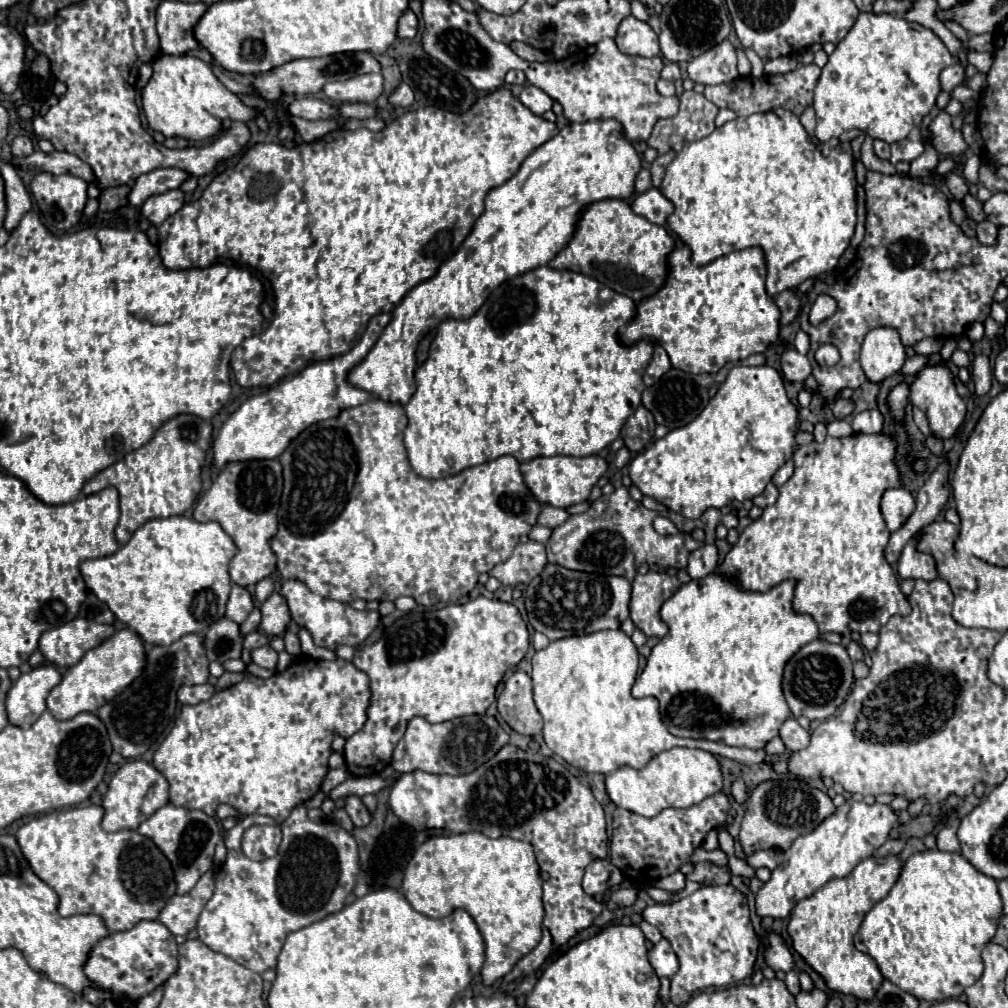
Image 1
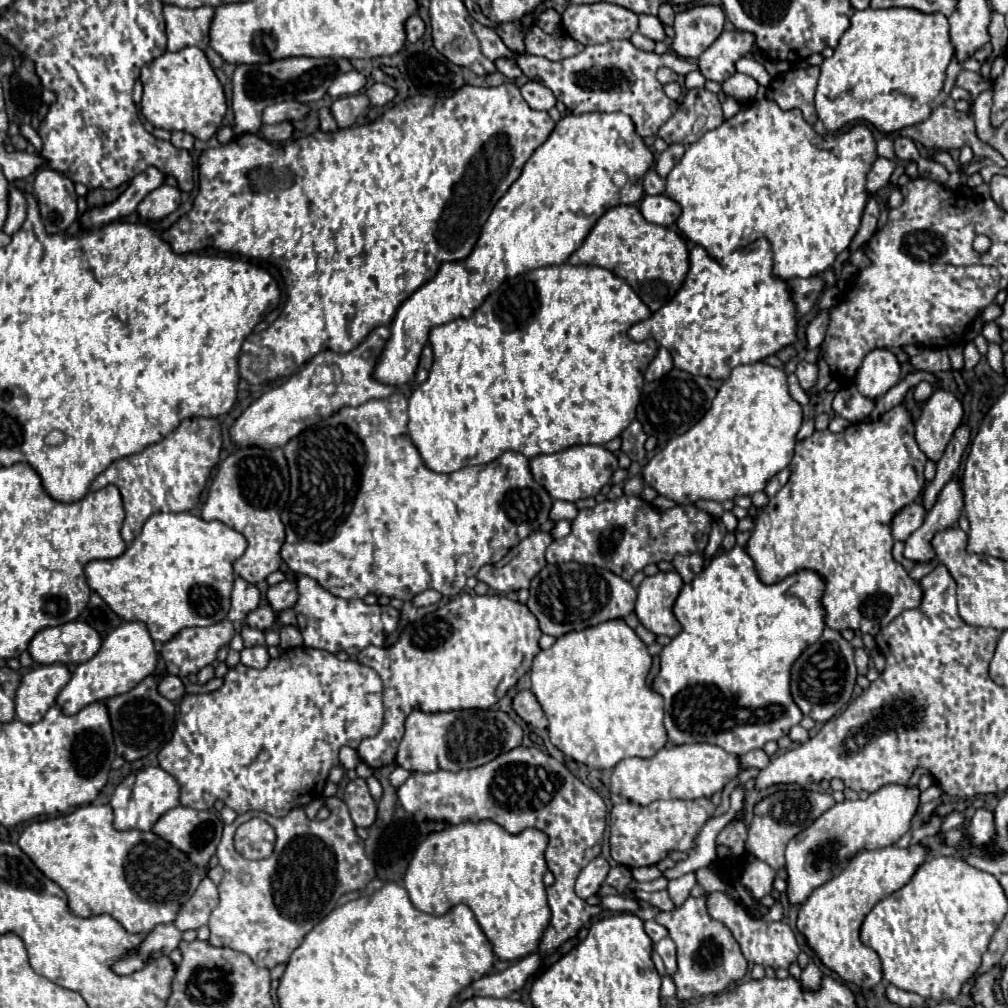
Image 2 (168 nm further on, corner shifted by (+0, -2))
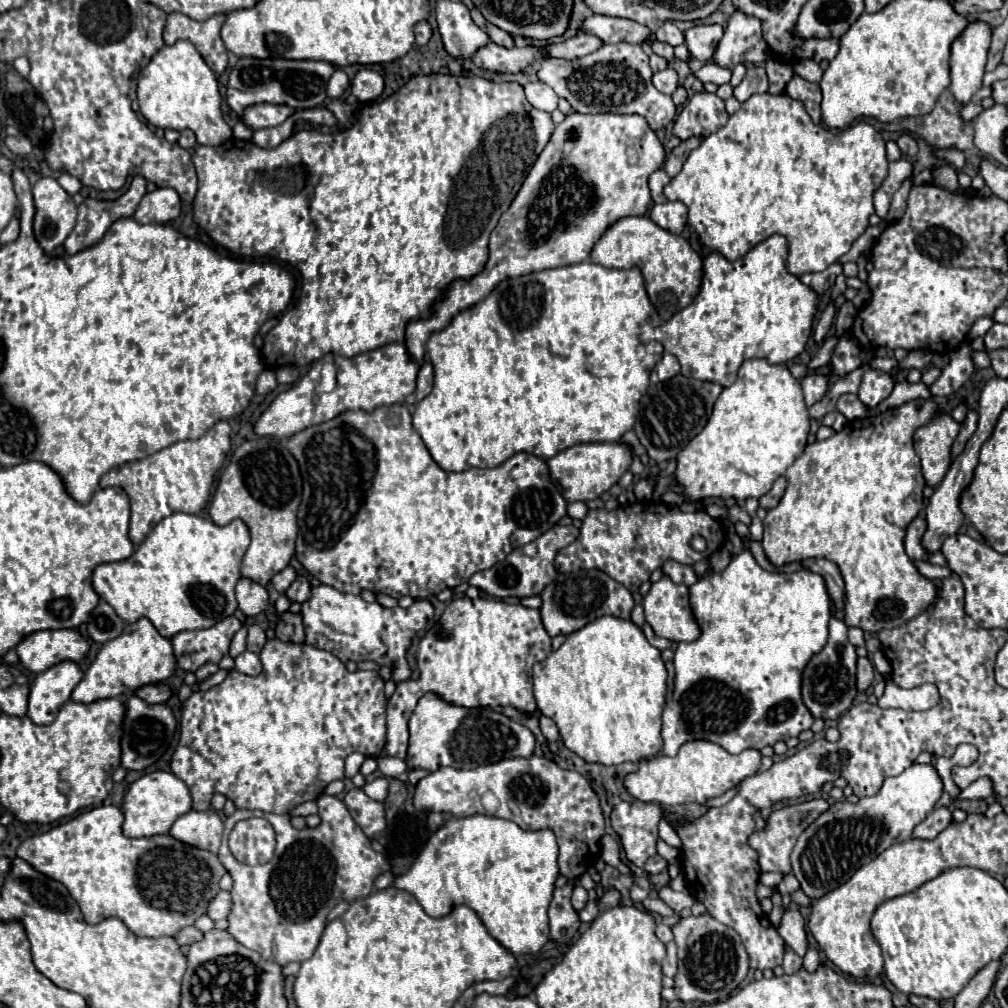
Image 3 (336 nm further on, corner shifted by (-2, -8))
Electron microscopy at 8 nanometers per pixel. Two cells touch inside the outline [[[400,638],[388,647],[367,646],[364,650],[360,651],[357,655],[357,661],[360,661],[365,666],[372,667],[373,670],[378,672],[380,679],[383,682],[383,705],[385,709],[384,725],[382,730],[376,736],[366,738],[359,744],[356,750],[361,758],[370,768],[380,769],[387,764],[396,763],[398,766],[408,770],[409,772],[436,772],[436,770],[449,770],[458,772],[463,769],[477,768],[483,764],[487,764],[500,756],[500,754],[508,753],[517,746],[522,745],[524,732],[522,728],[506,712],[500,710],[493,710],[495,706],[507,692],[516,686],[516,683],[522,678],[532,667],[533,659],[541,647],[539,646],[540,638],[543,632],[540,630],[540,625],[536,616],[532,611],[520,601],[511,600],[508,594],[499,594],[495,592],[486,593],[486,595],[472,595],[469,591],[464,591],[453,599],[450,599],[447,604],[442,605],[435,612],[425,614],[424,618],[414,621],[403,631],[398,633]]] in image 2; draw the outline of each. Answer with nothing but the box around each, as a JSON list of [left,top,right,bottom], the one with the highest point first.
[[356,591,543,769],[395,708,524,773]]

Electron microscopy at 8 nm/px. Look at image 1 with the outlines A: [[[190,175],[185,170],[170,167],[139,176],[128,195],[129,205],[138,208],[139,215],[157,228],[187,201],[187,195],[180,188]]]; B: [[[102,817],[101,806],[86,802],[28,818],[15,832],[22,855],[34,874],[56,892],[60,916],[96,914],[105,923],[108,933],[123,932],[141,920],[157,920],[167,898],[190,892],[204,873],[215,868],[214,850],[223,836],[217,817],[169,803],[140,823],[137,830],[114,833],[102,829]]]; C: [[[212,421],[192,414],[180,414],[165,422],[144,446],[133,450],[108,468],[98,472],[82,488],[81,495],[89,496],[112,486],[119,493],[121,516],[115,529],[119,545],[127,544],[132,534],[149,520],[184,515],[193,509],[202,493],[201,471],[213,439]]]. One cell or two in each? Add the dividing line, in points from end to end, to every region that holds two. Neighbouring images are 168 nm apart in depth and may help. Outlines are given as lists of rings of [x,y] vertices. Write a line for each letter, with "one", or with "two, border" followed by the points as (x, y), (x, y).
A: two, border (179, 189), (169, 189), (164, 193), (150, 195), (139, 208)
B: two, border (135, 831), (147, 837), (168, 861), (172, 870), (175, 893)
C: one

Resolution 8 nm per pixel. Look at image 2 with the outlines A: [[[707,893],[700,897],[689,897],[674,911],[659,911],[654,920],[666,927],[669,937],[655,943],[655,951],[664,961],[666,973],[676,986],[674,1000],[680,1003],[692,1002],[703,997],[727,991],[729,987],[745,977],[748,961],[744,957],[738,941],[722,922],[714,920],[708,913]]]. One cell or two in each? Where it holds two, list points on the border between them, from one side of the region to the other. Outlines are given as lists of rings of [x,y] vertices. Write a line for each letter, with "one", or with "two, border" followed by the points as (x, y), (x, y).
A: two, border (669, 936), (675, 945), (676, 951), (676, 969), (671, 976)

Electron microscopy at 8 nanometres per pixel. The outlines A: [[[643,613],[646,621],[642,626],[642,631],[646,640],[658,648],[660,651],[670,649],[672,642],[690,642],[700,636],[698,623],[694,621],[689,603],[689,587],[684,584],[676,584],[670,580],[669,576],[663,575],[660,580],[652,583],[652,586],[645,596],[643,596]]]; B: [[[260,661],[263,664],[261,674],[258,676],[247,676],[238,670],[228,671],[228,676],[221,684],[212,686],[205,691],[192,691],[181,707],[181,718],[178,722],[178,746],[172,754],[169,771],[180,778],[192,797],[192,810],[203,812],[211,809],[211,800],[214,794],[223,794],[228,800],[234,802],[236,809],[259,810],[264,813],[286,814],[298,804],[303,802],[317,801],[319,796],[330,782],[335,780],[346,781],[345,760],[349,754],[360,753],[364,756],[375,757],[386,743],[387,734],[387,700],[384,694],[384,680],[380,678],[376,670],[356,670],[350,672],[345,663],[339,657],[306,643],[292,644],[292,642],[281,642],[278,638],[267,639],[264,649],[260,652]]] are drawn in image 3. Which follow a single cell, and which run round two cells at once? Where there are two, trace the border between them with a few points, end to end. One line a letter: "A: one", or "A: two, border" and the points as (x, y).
A: two, border (645, 622), (657, 635), (666, 637), (671, 642)
B: one

